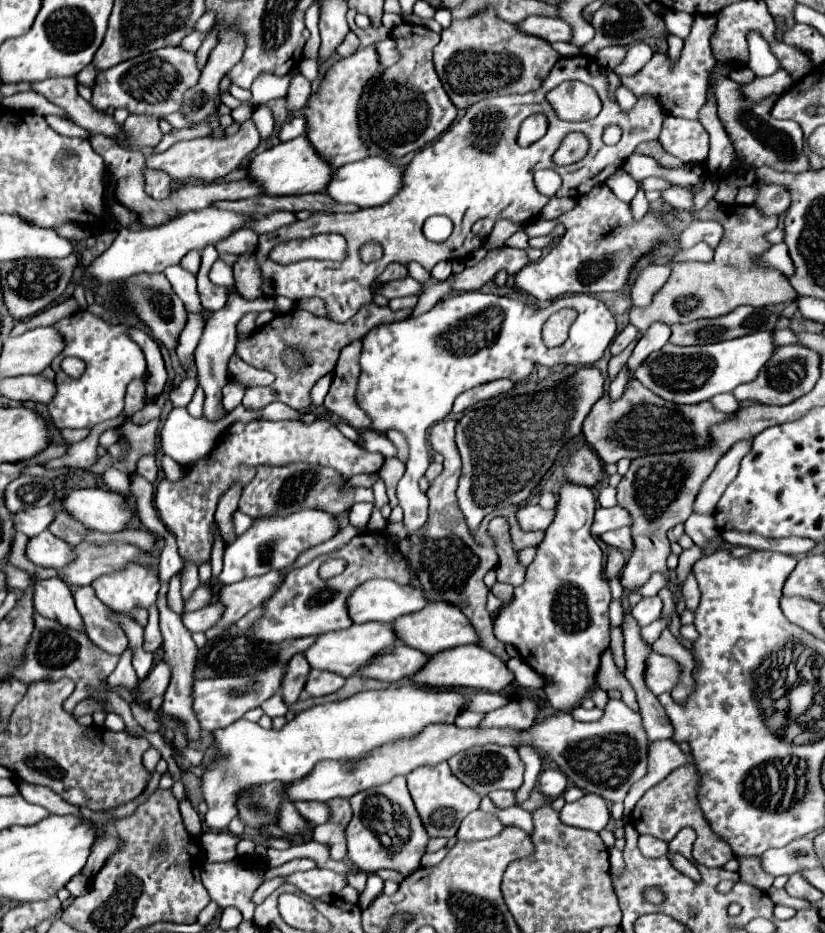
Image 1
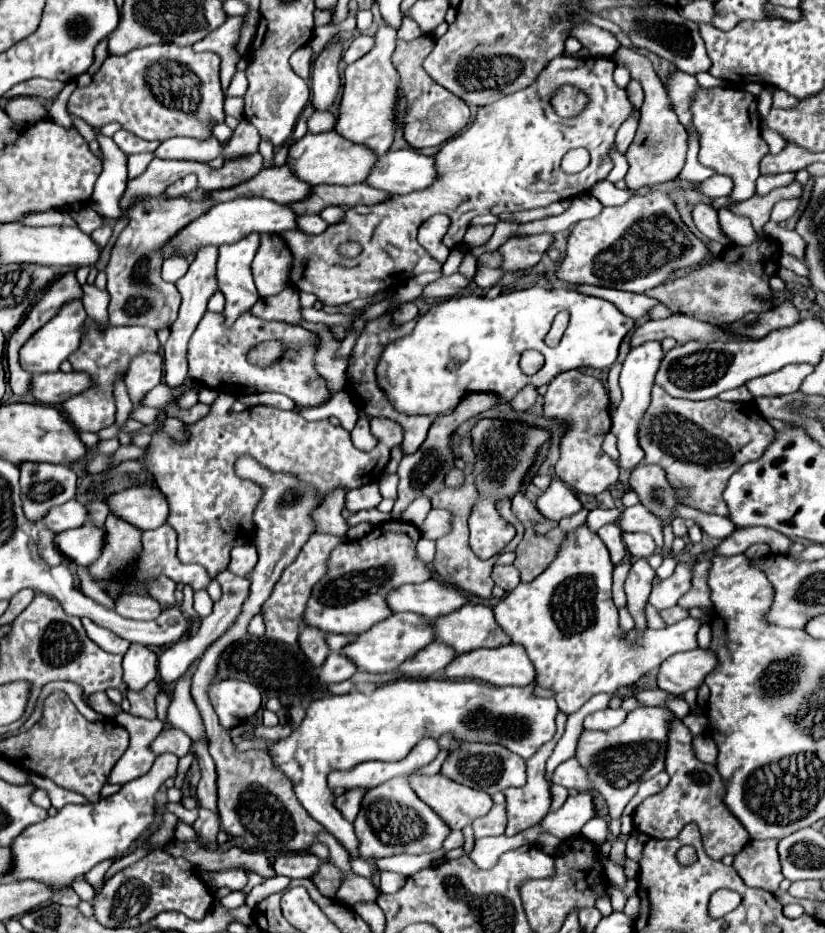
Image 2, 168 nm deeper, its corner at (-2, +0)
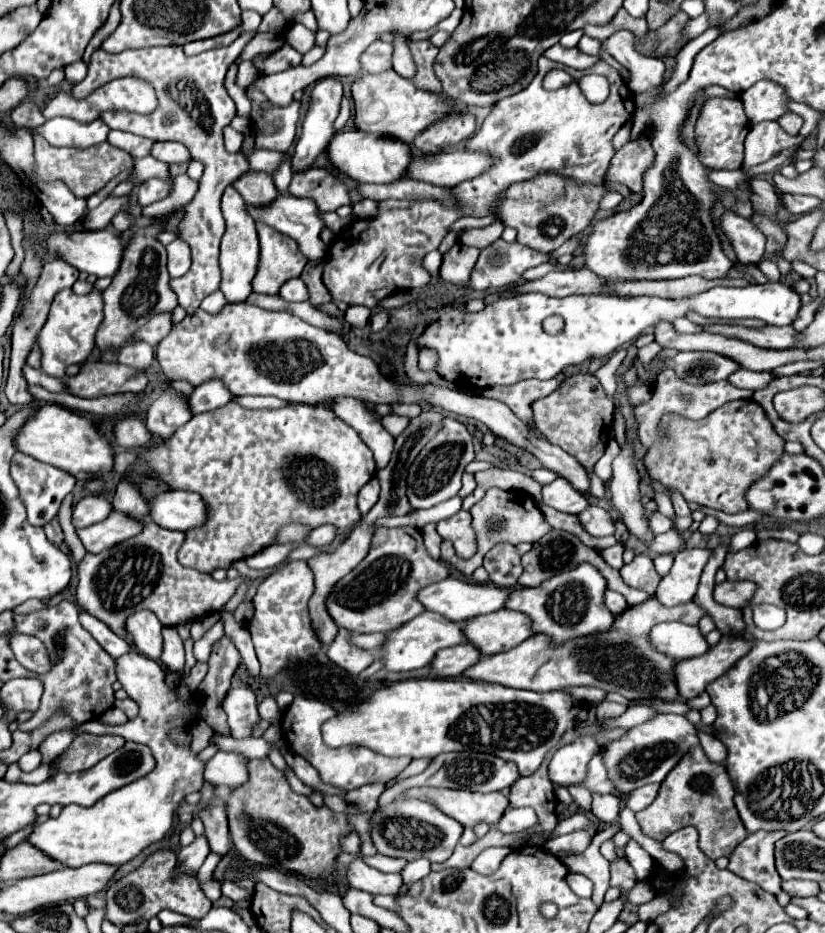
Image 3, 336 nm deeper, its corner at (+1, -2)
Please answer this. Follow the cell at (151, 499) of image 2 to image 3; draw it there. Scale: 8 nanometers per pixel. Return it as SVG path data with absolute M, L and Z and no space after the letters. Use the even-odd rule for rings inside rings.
M167 490L149 500L149 518L167 530L189 530L205 522L205 502L199 494Z

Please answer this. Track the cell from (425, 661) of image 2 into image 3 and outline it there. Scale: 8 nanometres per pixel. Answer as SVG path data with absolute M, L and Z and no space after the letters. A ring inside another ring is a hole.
M459 644L459 646L439 650L433 662L429 664L429 668L433 670L433 674L437 672L439 678L453 678L453 676L461 676L461 672L473 666L477 658L481 658L481 654L473 650L471 644Z

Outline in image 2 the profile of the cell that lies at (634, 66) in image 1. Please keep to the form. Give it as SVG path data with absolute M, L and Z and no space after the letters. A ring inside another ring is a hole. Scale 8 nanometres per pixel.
M632 80L628 84L626 91L630 102L637 110L639 110L644 102L644 91L641 84Z

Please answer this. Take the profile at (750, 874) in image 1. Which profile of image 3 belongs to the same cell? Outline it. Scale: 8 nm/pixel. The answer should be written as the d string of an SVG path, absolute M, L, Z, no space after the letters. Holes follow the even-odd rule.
M759 830L757 834L749 834L729 856L729 870L743 880L759 884L765 892L777 894L781 890L781 876L775 868L775 842L785 832L765 832Z

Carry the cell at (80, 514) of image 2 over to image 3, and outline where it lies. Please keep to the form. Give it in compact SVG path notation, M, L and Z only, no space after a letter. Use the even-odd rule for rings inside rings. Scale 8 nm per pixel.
M89 494L85 498L81 498L75 506L73 506L73 526L75 528L87 528L95 522L105 520L111 514L111 502L101 496L101 494Z

